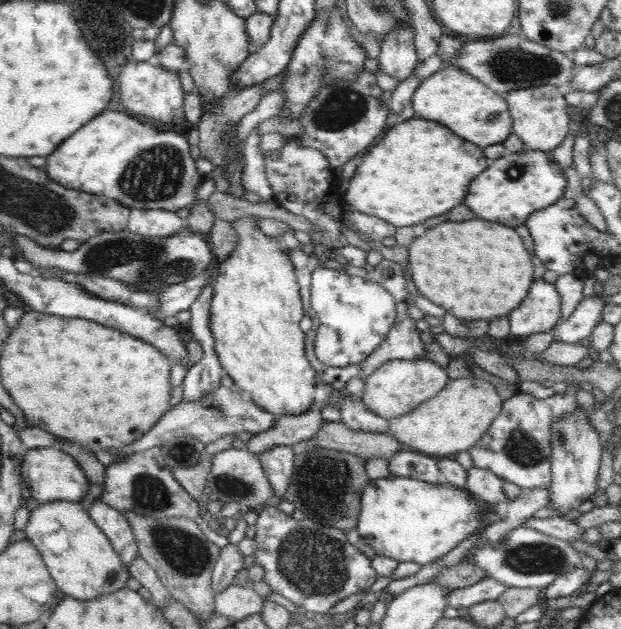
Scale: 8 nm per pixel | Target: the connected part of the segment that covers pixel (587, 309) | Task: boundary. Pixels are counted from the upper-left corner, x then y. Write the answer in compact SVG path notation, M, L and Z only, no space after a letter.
M599 295L580 300L572 316L559 322L553 328L554 341L582 343L591 337L596 325L602 322L605 299Z

